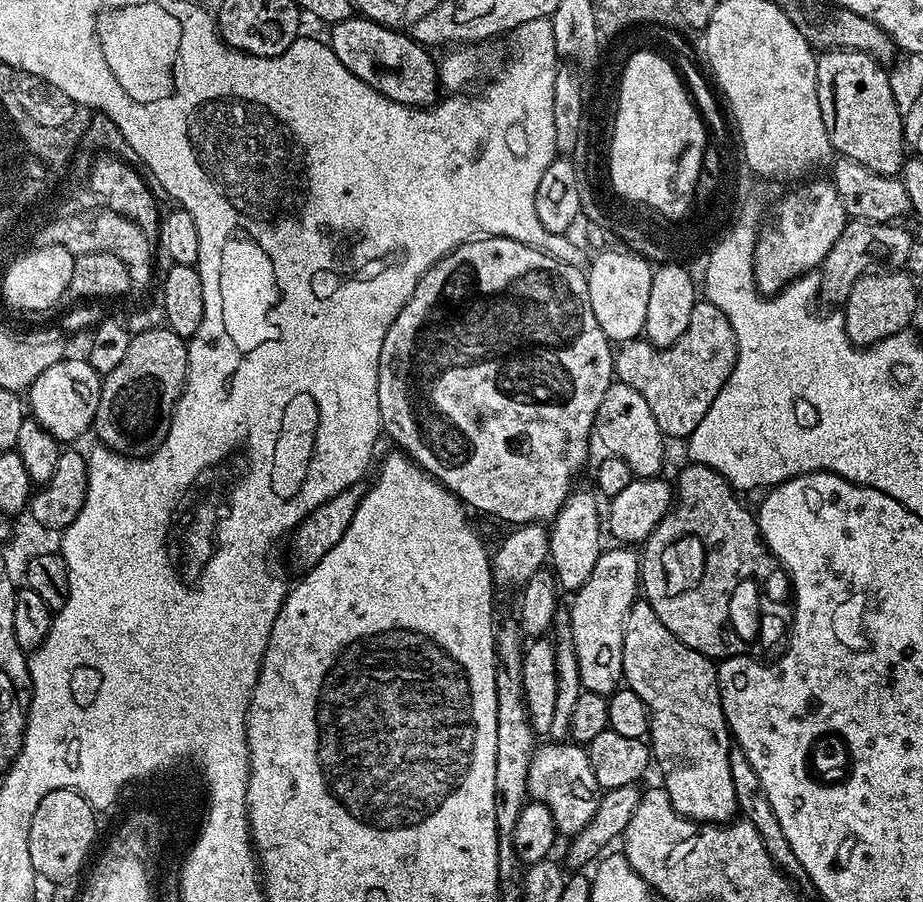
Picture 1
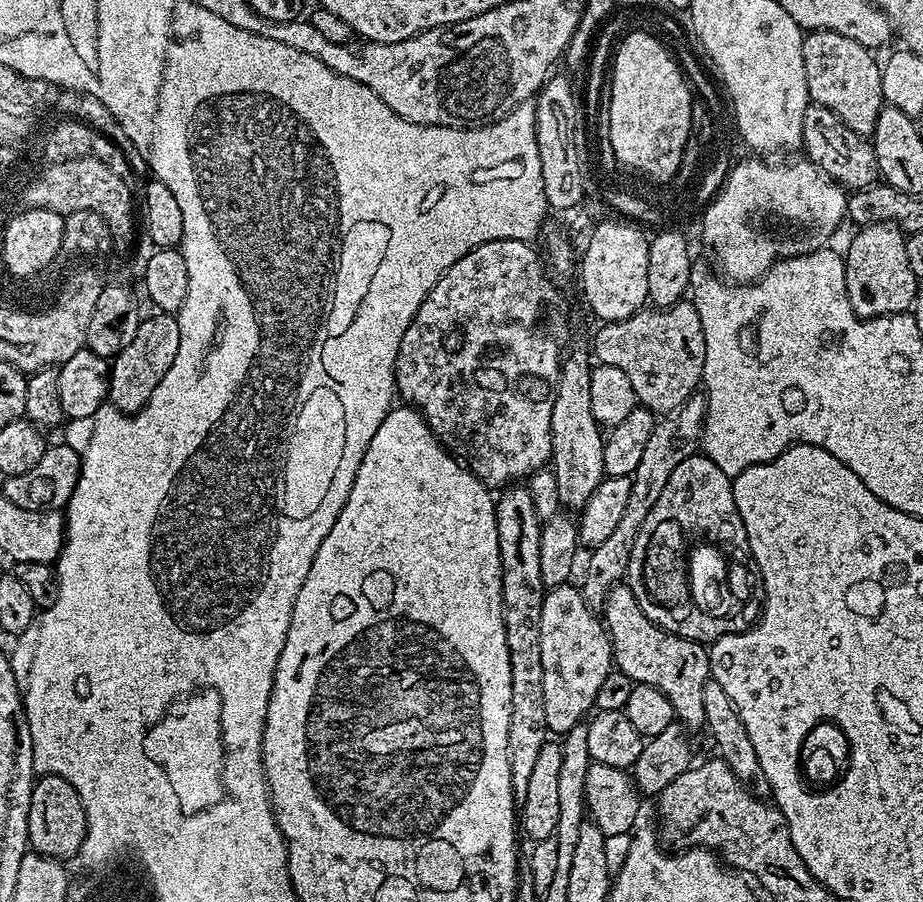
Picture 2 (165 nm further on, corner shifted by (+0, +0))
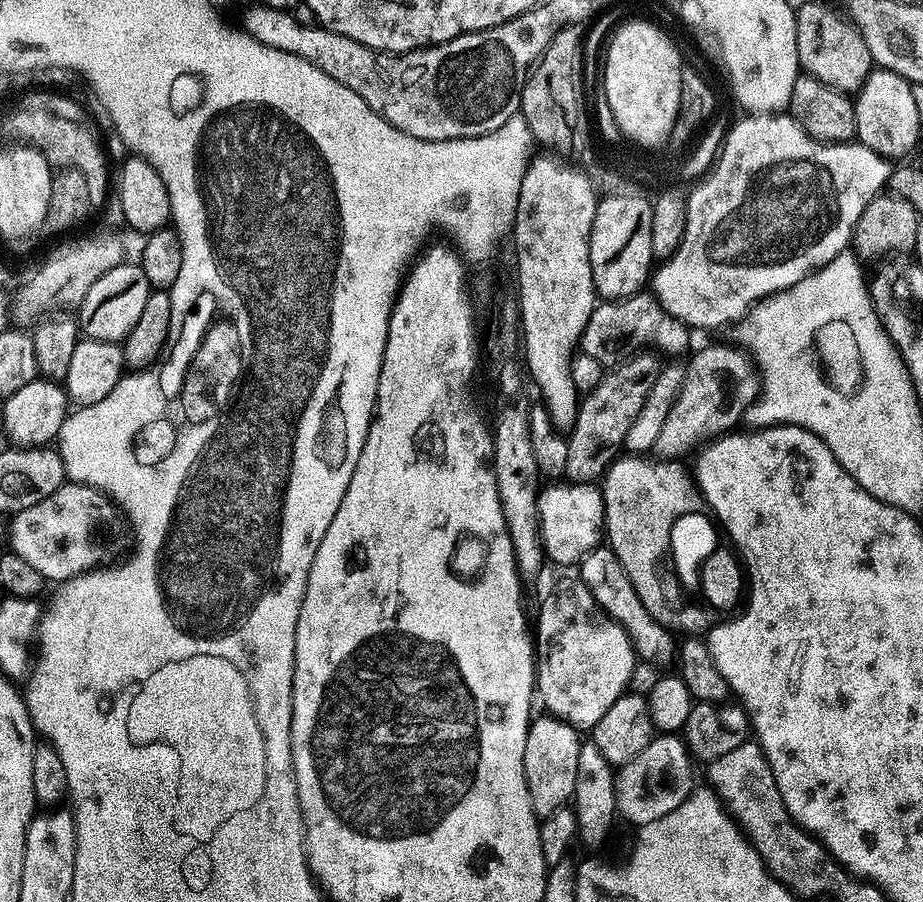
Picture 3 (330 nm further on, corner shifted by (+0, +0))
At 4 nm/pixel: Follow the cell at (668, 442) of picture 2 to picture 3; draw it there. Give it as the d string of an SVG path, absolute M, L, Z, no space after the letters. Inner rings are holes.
M708 344L687 357L678 398L670 406L670 414L666 414L666 423L658 434L654 449L657 457L668 462L684 458L680 456L695 453L701 446L731 433L743 421L749 405L760 393L760 380L748 353L729 344Z

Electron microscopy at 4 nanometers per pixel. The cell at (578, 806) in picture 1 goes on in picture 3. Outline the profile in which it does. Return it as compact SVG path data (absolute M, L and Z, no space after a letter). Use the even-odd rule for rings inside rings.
M657 735L646 746L646 750L642 750L642 754L630 758L630 762L619 765L618 771L615 773L617 813L621 817L625 816L633 826L649 824L658 818L662 818L662 814L670 814L670 810L674 810L674 806L678 806L684 801L694 787L692 768L688 765L688 760L690 761L689 753L679 735Z

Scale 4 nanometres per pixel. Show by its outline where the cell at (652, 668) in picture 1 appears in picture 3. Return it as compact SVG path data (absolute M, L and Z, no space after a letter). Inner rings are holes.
M601 546L588 553L578 565L578 578L590 590L590 594L598 602L598 606L607 616L630 638L632 649L636 651L637 657L641 661L648 661L657 666L673 663L678 652L677 641L669 629L662 627L657 620L652 617L650 610L642 606L642 598L638 598L638 590L630 582L626 570L622 570L622 562L611 550L611 547Z

